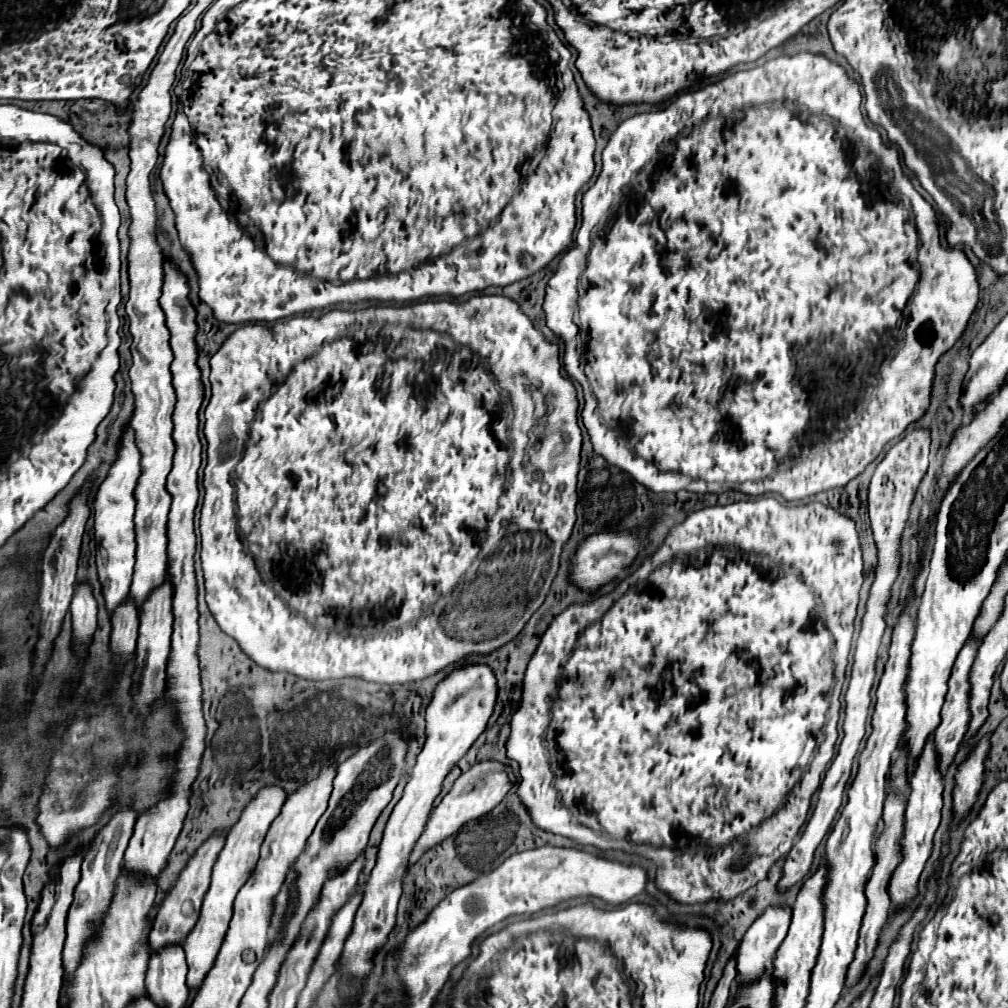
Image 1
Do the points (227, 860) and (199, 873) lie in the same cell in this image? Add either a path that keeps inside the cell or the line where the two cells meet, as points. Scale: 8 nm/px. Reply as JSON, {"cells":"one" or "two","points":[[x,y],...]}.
{"cells":"two","points":[[181,945],[187,939],[188,933],[198,922],[204,895],[208,892],[211,883],[212,867],[220,851],[224,848],[228,831]]}

